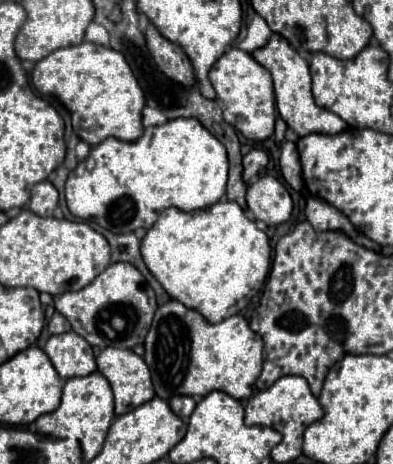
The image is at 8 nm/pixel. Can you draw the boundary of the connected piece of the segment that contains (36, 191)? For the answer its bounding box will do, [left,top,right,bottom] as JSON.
[28,182,58,216]

